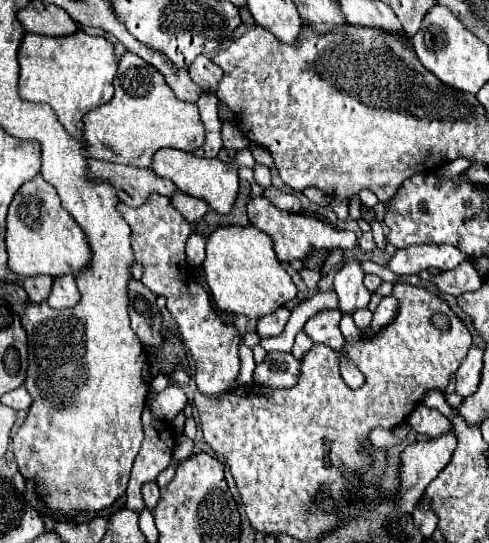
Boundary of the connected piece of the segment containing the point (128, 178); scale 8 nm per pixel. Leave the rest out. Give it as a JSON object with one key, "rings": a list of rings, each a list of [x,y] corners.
{"rings":[[[89,159],[89,179],[105,179],[105,183],[113,183],[119,201],[129,203],[131,207],[139,207],[153,191],[167,197],[177,191],[171,179],[161,179],[149,169],[105,163],[97,159]]]}

